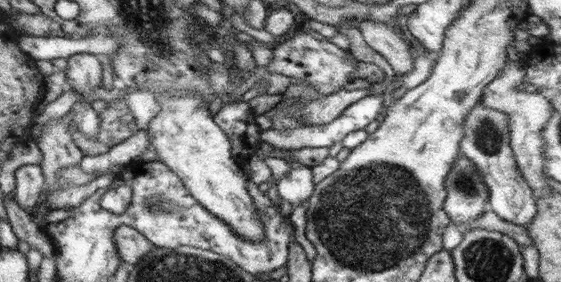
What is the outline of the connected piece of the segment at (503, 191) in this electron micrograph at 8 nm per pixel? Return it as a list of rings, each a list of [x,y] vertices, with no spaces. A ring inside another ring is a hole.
[[[477,103],[465,121],[465,136],[459,144],[459,155],[469,158],[481,173],[485,187],[489,189],[491,211],[507,222],[527,226],[537,214],[536,200],[523,178],[509,146],[509,115],[506,112]]]

